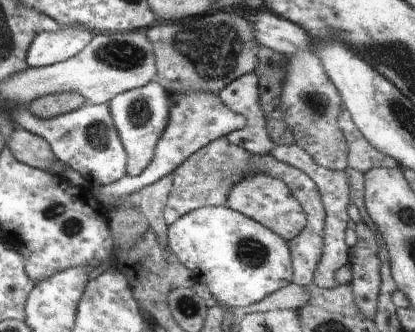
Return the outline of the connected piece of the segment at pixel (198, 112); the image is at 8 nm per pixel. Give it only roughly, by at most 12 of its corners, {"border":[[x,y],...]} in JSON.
{"border":[[168,93],[168,123],[140,175],[94,186],[109,213],[246,125],[216,93]]}

